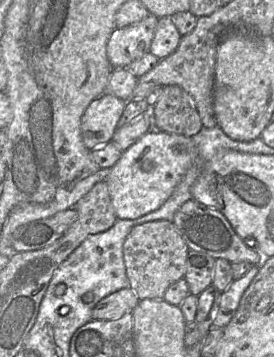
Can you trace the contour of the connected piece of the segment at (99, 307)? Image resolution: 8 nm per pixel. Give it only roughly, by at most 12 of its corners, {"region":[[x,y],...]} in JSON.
{"region":[[130,287],[101,299],[92,320],[117,320],[139,298]]}

